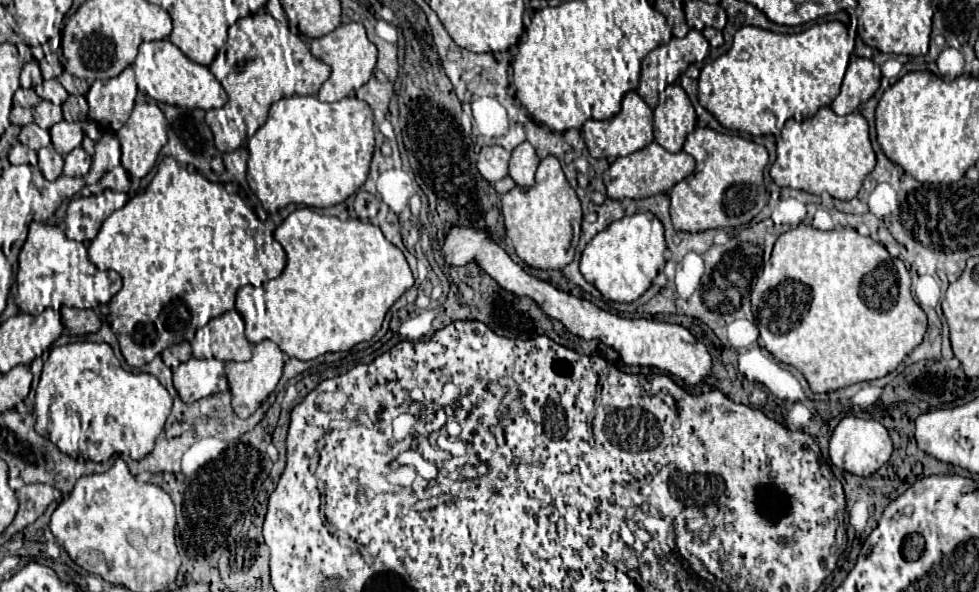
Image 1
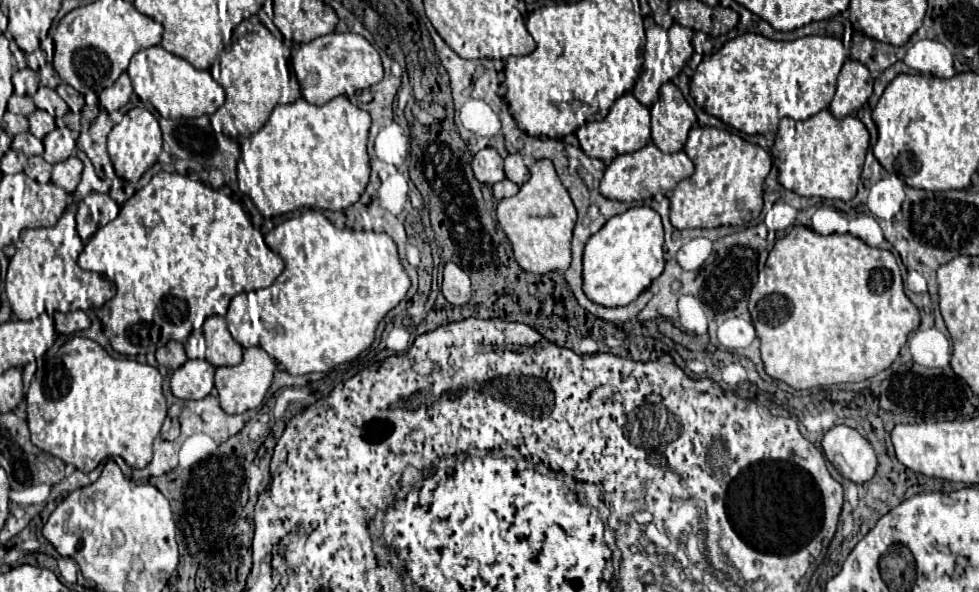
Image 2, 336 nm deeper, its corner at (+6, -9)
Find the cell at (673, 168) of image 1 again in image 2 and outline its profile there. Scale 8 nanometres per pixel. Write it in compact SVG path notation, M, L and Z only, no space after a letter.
M648 143L646 147L634 151L634 153L626 153L626 155L618 155L604 171L604 177L600 181L600 193L608 199L616 199L616 201L642 201L648 199L656 193L670 193L682 179L690 177L694 173L694 163L688 159L688 155L684 151L666 155L662 153L654 143Z

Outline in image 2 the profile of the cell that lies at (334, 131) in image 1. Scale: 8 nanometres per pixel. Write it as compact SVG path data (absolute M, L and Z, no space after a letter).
M304 97L290 105L278 105L266 125L242 141L238 163L238 185L264 217L276 217L300 207L340 211L354 205L364 193L370 177L370 159L366 153L370 117L346 97L334 97L324 105L312 105Z

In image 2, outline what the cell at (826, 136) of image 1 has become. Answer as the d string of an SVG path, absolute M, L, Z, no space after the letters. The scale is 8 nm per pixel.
M822 109L820 113L804 121L784 117L780 121L780 129L774 143L778 181L786 189L804 197L850 201L856 195L856 187L860 183L868 145L870 135L864 123L854 115L836 119L828 109Z

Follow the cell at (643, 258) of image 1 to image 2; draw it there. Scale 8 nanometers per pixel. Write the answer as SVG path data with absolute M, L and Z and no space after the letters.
M632 207L594 233L584 247L584 293L604 307L632 303L664 271L664 229L660 215L650 207Z

